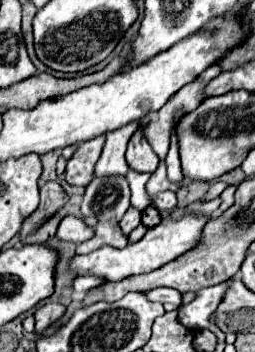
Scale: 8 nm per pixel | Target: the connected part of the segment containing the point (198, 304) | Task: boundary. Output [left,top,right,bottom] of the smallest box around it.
[179,282,229,330]

